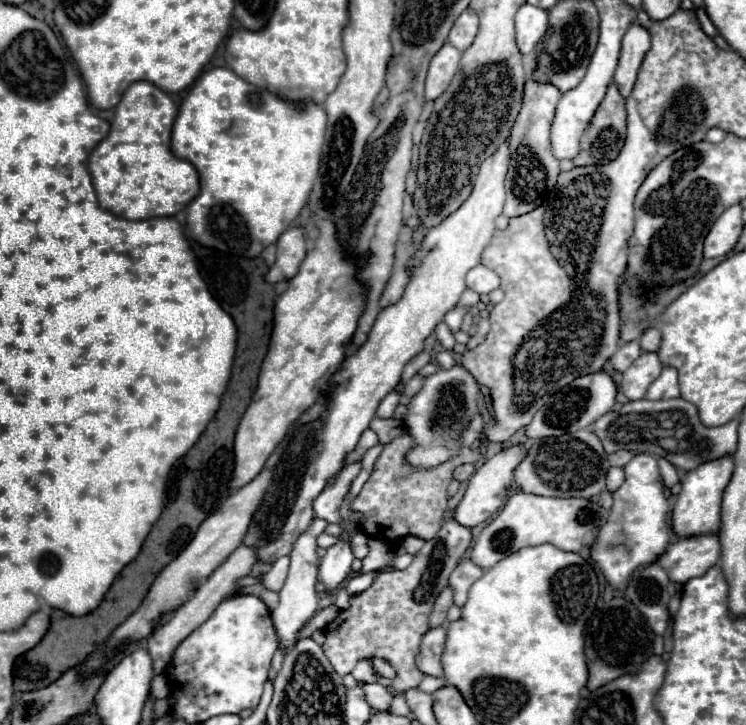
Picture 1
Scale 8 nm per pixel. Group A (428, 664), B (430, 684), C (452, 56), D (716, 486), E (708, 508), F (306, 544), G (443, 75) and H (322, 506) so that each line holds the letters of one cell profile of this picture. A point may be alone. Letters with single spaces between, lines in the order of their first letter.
A
B
C G
D E
F
H

